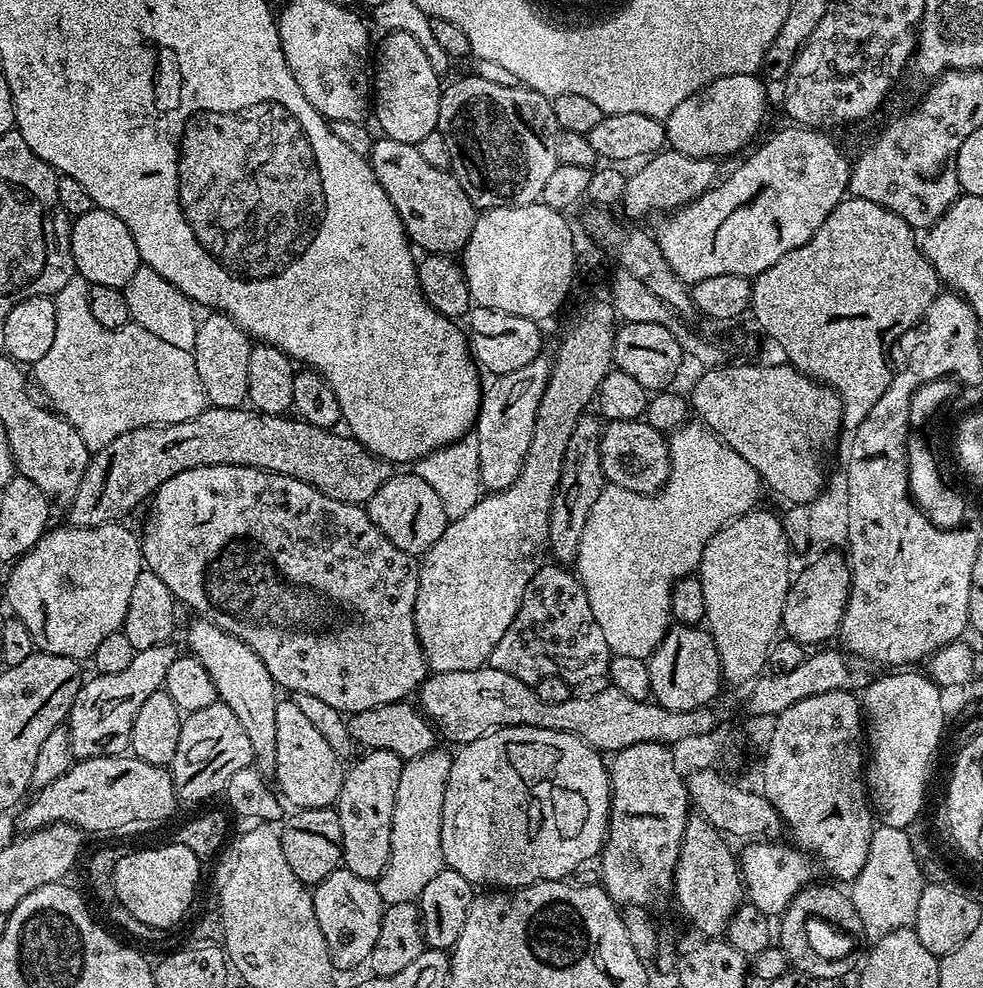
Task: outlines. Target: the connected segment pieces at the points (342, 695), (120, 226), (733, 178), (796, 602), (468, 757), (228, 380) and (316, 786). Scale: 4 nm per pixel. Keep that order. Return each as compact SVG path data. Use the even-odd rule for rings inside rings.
M215 464L214 466L198 466L190 470L182 470L182 474L174 474L166 482L162 482L151 497L152 517L142 531L142 551L147 571L158 574L162 582L172 591L181 605L196 611L197 617L210 621L214 626L226 630L231 636L237 636L243 644L250 646L258 658L262 658L262 666L270 670L272 680L285 693L314 694L321 702L334 706L341 714L351 714L377 708L383 704L399 704L407 701L408 696L417 691L424 679L430 674L424 652L420 649L420 639L416 637L416 619L414 618L414 602L418 594L417 561L408 556L390 538L386 538L372 524L367 511L361 505L340 502L334 498L326 498L322 490L302 482L298 478L283 476L277 472L264 472L261 468L247 468L233 464Z
M93 206L86 214L71 221L68 237L74 254L76 275L88 281L89 285L114 286L123 290L142 265L134 234L130 234L126 222L112 212Z
M803 126L787 127L774 133L757 152L749 151L724 181L721 179L696 200L665 215L661 219L664 221L654 229L662 258L685 285L702 282L702 278L715 278L718 274L742 274L749 278L762 274L762 270L774 266L782 254L790 254L790 250L798 250L798 246L810 242L834 206L845 199L852 169L849 157L844 157L832 134Z
M832 550L836 552L824 552L821 554L820 557L817 558L816 561L813 562L812 565L809 566L809 568L804 568L795 573L792 585L788 588L788 593L786 594L786 606L782 606L782 632L785 637L789 640L797 640L799 644L805 645L805 646L811 646L811 644L816 644L812 646L824 646L829 643L828 640L837 635L840 630L840 623L842 622L842 618L844 617L844 611L846 610L846 602L848 601L848 591L852 589L852 569L846 559L845 553L840 550Z
M534 726L497 728L495 732L488 732L482 738L463 745L453 755L450 774L446 778L446 798L442 798L444 863L447 867L458 870L458 874L462 874L462 878L466 878L472 885L488 884L484 886L491 886L496 890L525 888L528 884L537 884L539 880L563 880L571 877L571 872L579 864L584 864L587 860L595 861L599 857L604 846L604 837L608 835L608 811L611 805L612 784L608 781L605 757L585 740L580 740L574 734L558 730L538 730Z
M213 311L212 316L201 319L197 326L197 342L194 349L198 378L202 378L208 402L214 408L238 408L247 401L250 378L250 354L254 347L248 333L224 313Z
M284 699L278 703L278 766L274 777L275 787L289 805L293 804L293 809L333 807L342 790L345 765L341 757L330 750L326 738L322 738L322 734L318 734L302 710L298 710L295 699Z

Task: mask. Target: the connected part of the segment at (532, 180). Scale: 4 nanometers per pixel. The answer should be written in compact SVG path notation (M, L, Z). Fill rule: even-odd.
M464 76L453 84L445 83L440 94L436 126L442 138L446 138L446 146L450 149L450 171L462 190L466 190L470 202L480 210L537 203L550 179L550 173L558 163L554 136L553 133L548 133L550 120L545 109L544 112L540 109L540 93L512 82L507 83L499 84L484 76Z

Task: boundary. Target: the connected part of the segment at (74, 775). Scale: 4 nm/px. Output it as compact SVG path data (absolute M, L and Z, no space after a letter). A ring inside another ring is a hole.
M131 754L77 759L60 778L55 778L54 782L39 789L35 795L32 801L29 799L23 805L24 813L20 816L21 822L28 830L45 828L48 824L73 824L85 833L116 832L135 820L140 824L146 823L147 820L164 820L175 810L176 804L178 805L171 771L159 764L142 762Z

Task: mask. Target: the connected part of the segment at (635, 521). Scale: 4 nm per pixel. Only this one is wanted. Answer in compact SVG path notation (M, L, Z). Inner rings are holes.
M699 422L684 424L671 433L667 437L667 441L672 465L670 466L668 481L664 483L664 487L659 492L653 492L651 496L647 496L646 494L638 494L634 490L626 490L617 484L605 483L602 494L598 494L594 506L590 506L590 518L586 518L586 527L582 530L578 554L574 561L575 571L590 598L590 610L594 610L594 618L597 620L602 634L606 634L606 646L618 656L647 660L652 655L658 642L662 642L662 638L667 634L670 627L673 586L676 585L677 580L693 575L699 569L702 550L706 546L706 542L710 542L710 538L714 538L714 534L718 534L718 530L722 530L731 520L737 520L740 516L746 515L747 512L751 512L757 507L756 499L760 496L760 488L762 489L760 475L754 470L754 466L750 466L750 462L746 462L746 458L742 458L742 454L738 454L728 443L715 436L706 424Z

